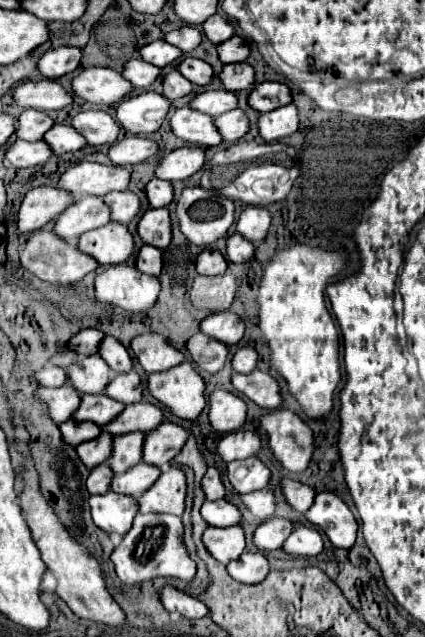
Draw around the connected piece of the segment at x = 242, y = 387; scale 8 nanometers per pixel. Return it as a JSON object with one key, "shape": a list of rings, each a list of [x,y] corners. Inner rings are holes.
{"shape":[[[255,369],[249,375],[241,375],[241,373],[233,373],[231,377],[233,387],[239,393],[245,393],[251,401],[255,401],[259,407],[265,409],[277,409],[283,403],[281,391],[279,391],[279,383],[275,377],[271,377],[269,373]]]}

